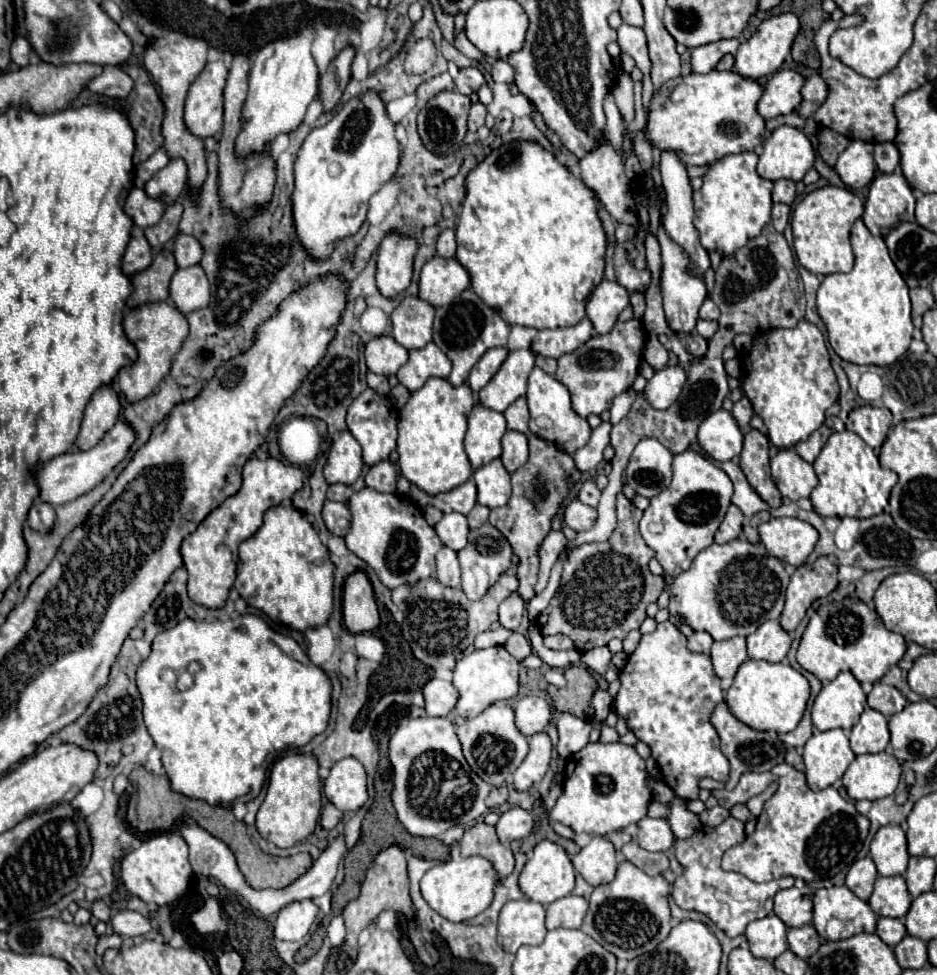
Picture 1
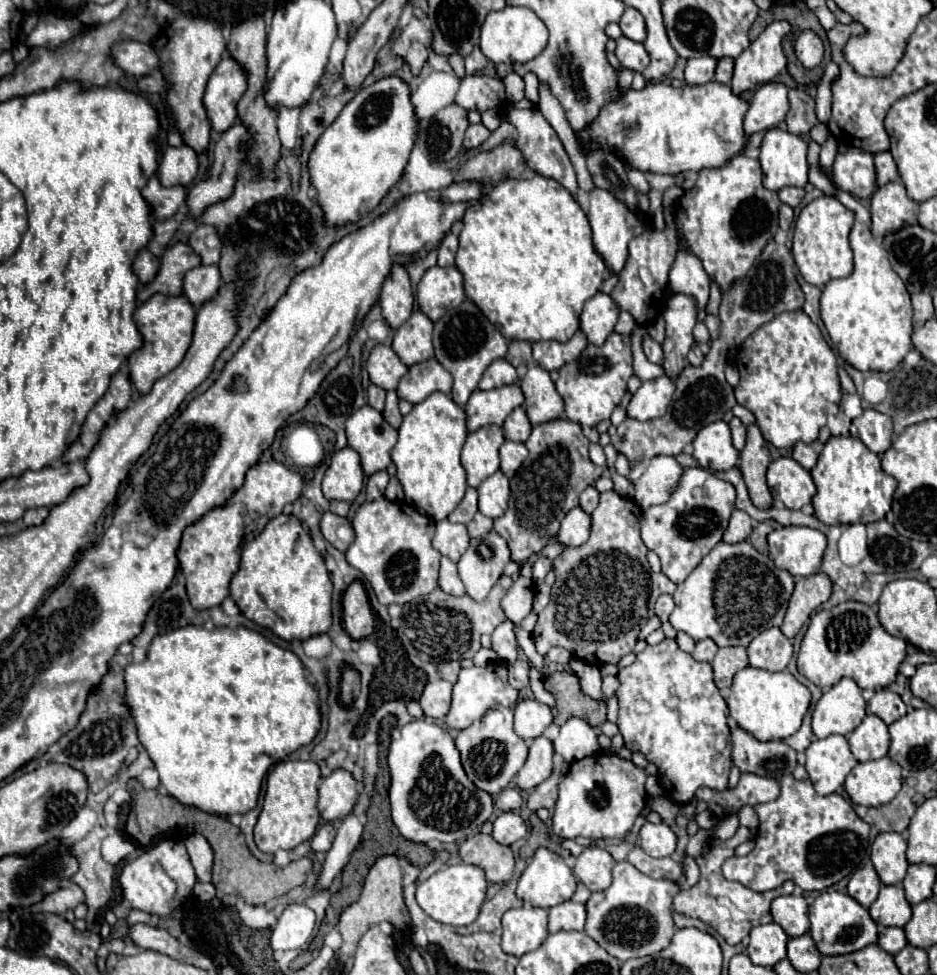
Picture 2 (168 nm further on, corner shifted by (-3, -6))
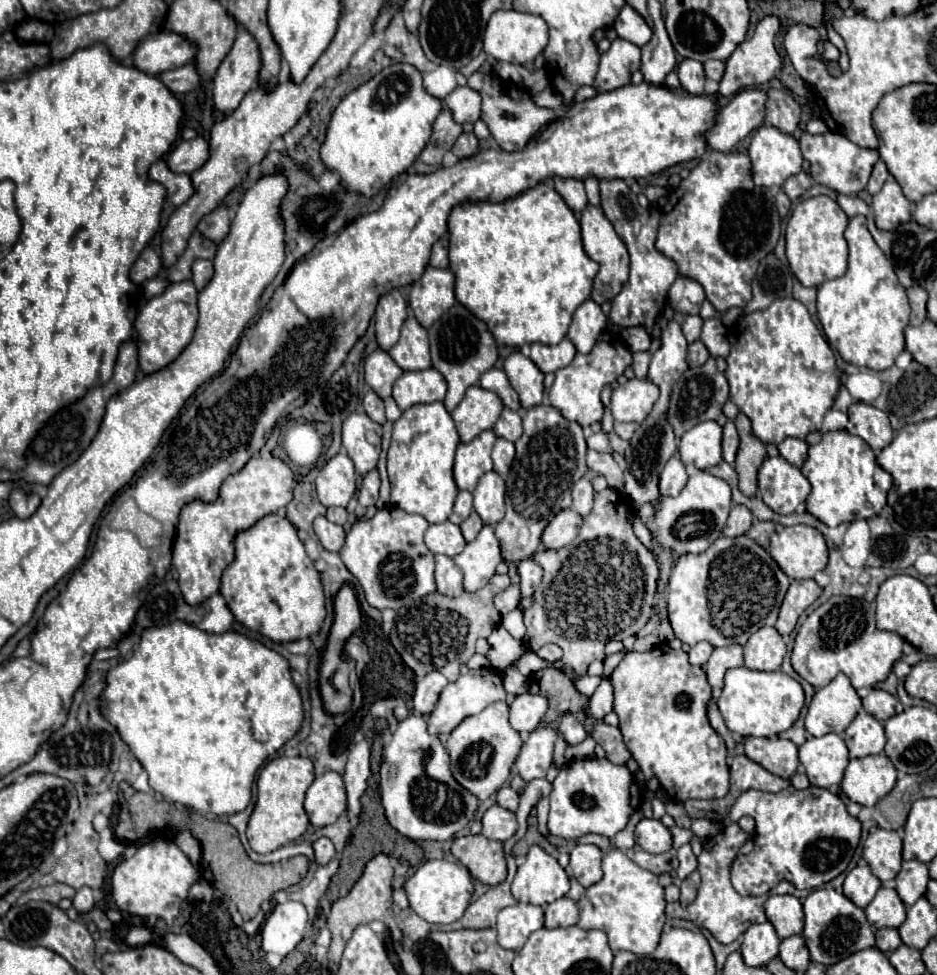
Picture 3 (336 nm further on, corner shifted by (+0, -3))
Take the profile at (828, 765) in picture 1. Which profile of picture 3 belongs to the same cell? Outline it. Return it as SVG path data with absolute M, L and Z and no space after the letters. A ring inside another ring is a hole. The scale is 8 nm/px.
M827 733L823 737L809 737L799 747L799 761L815 787L833 787L843 779L843 771L849 763L847 747L843 737L837 733Z

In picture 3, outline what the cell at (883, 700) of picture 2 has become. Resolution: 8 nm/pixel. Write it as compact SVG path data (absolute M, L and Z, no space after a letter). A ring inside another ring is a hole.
M871 689L869 695L863 699L863 707L867 713L871 713L879 721L887 721L891 715L897 713L897 697L883 691L883 689Z

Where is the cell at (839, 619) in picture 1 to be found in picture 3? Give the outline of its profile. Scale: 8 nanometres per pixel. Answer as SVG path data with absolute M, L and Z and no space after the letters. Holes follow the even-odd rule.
M829 597L799 627L791 665L815 689L825 687L837 673L845 673L855 689L875 687L891 673L895 661L901 659L903 639L897 633L879 631L875 627L875 603L855 597Z

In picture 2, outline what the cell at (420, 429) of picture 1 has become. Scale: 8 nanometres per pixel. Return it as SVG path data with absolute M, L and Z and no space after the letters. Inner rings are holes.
M432 392L426 400L414 404L412 412L404 416L400 430L398 430L398 442L392 448L392 462L396 464L396 476L404 486L406 500L420 512L426 514L430 520L438 522L444 520L454 506L464 498L464 492L468 488L466 484L466 470L460 462L460 450L466 440L468 428L466 428L466 412L464 406L456 404L448 394L444 392Z

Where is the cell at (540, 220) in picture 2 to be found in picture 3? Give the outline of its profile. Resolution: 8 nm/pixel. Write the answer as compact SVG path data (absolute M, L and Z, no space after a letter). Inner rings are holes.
M541 183L503 203L461 203L451 211L447 225L449 269L455 275L457 301L487 325L499 345L557 345L567 335L575 309L589 299L599 265L585 253L579 221L551 183Z

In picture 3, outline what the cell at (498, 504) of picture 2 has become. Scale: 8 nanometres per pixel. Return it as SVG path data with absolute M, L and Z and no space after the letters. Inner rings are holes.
M495 471L483 475L473 491L475 511L487 525L495 525L505 517L505 481Z

